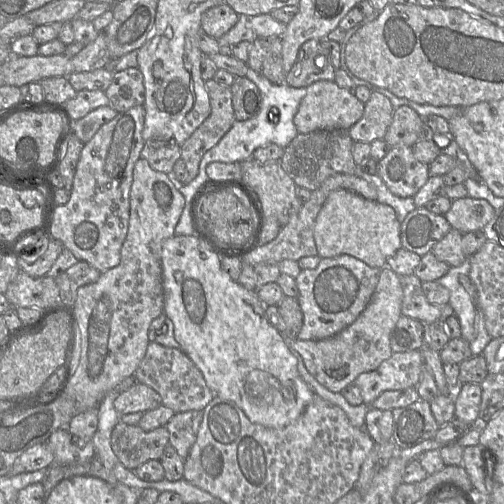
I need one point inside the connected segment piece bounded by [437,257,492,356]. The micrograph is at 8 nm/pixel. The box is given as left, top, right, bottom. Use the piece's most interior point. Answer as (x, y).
(463, 294)

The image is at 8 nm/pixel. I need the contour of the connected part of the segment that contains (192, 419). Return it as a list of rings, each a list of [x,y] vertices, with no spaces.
[[[200,410],[175,413],[165,425],[170,445],[183,459],[196,441],[202,417],[203,411]]]

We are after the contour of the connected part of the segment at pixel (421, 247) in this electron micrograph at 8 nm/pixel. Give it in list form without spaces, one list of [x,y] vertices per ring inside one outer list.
[[[416,207],[400,224],[402,248],[420,256],[432,251],[435,244],[453,229],[444,215],[434,214],[424,207]]]

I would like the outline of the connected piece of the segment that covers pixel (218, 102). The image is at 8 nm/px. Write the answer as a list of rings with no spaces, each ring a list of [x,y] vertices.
[[[210,79],[205,81],[205,88],[210,101],[210,114],[179,146],[180,159],[186,167],[180,177],[182,184],[188,184],[196,178],[204,154],[221,140],[236,121],[230,86]]]

